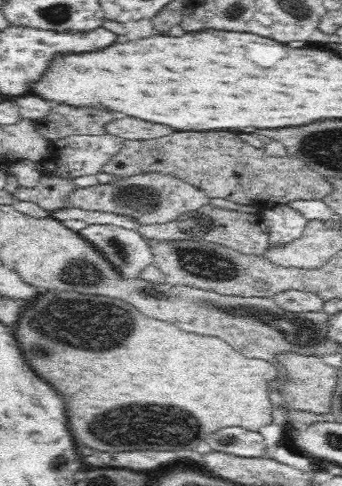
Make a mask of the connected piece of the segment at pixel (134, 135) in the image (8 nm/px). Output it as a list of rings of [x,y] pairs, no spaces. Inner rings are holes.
[[[124,118],[110,122],[106,126],[106,132],[125,138],[125,140],[154,140],[174,134],[172,128],[158,126],[158,124],[146,124],[134,118]]]

